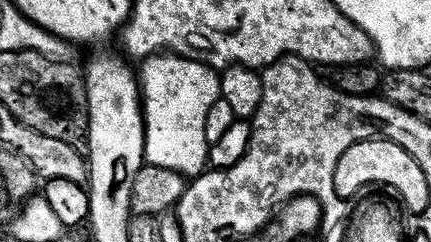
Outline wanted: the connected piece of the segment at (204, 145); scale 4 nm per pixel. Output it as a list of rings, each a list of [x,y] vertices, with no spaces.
[[[153,54],[145,56],[139,61],[140,68],[138,67],[138,83],[140,86],[140,99],[142,101],[142,111],[144,113],[144,158],[147,163],[152,166],[166,166],[170,170],[180,172],[186,178],[199,176],[201,172],[205,171],[206,165],[204,164],[208,160],[208,151],[210,151],[210,145],[206,140],[206,134],[204,133],[203,126],[206,123],[206,114],[210,111],[210,106],[220,98],[220,78],[216,74],[208,74],[212,76],[192,76],[192,72],[189,67],[189,60],[185,56],[177,56],[175,54]]]

